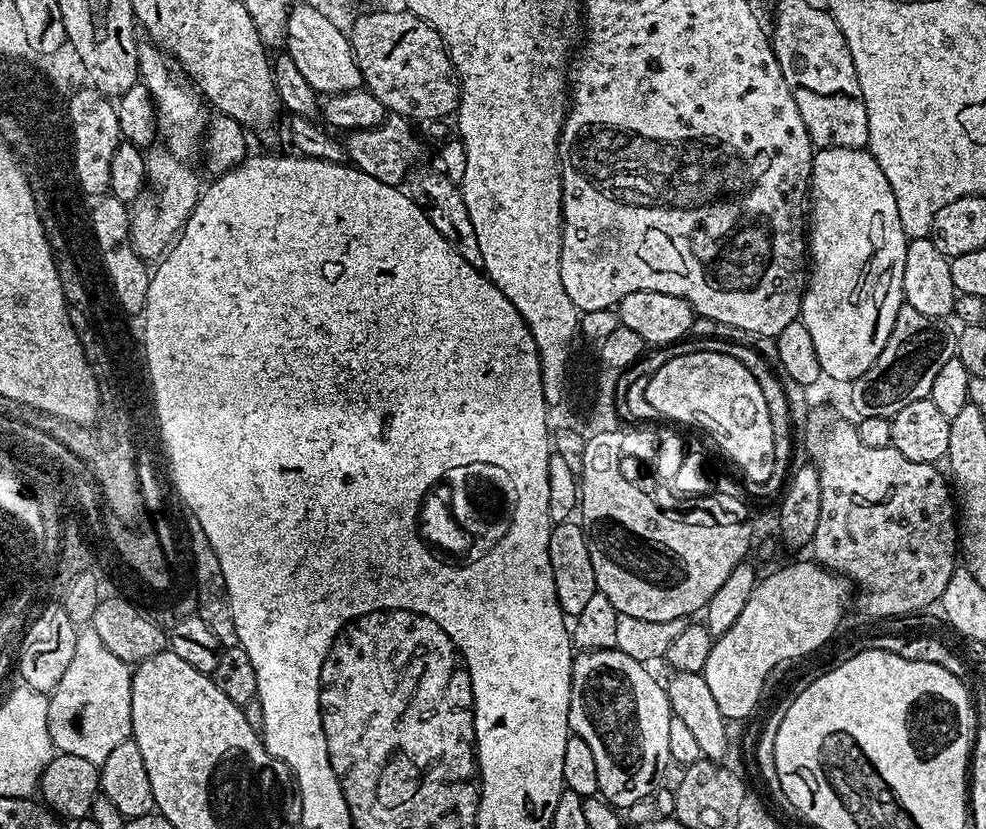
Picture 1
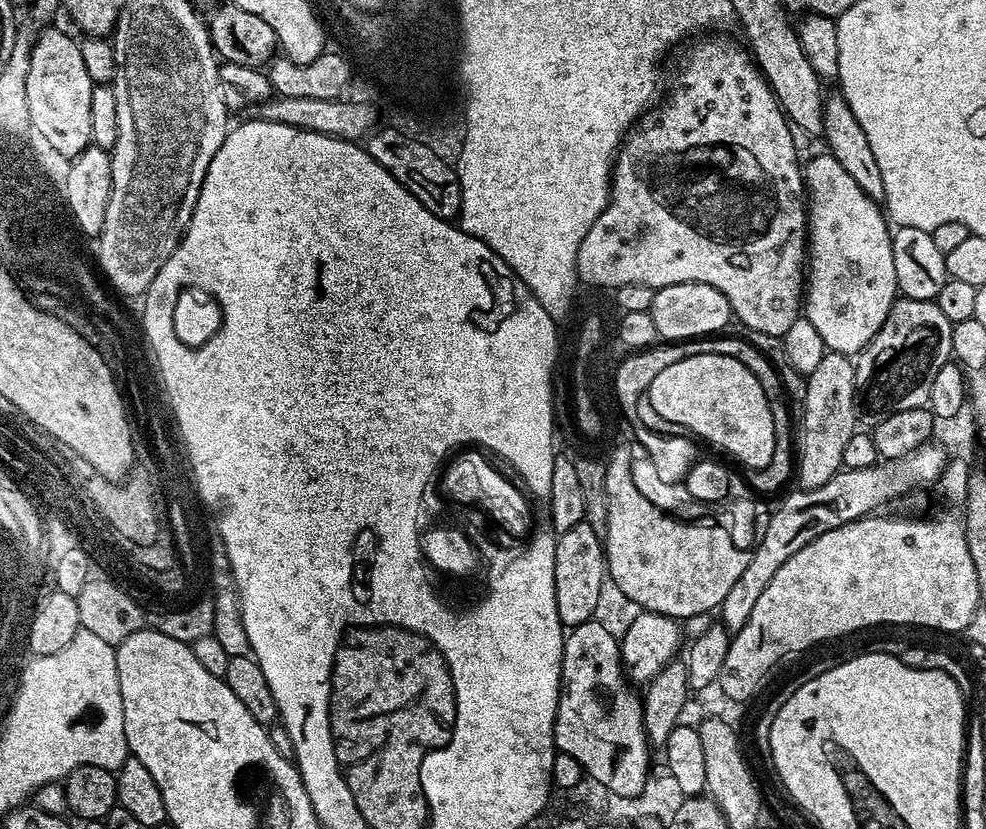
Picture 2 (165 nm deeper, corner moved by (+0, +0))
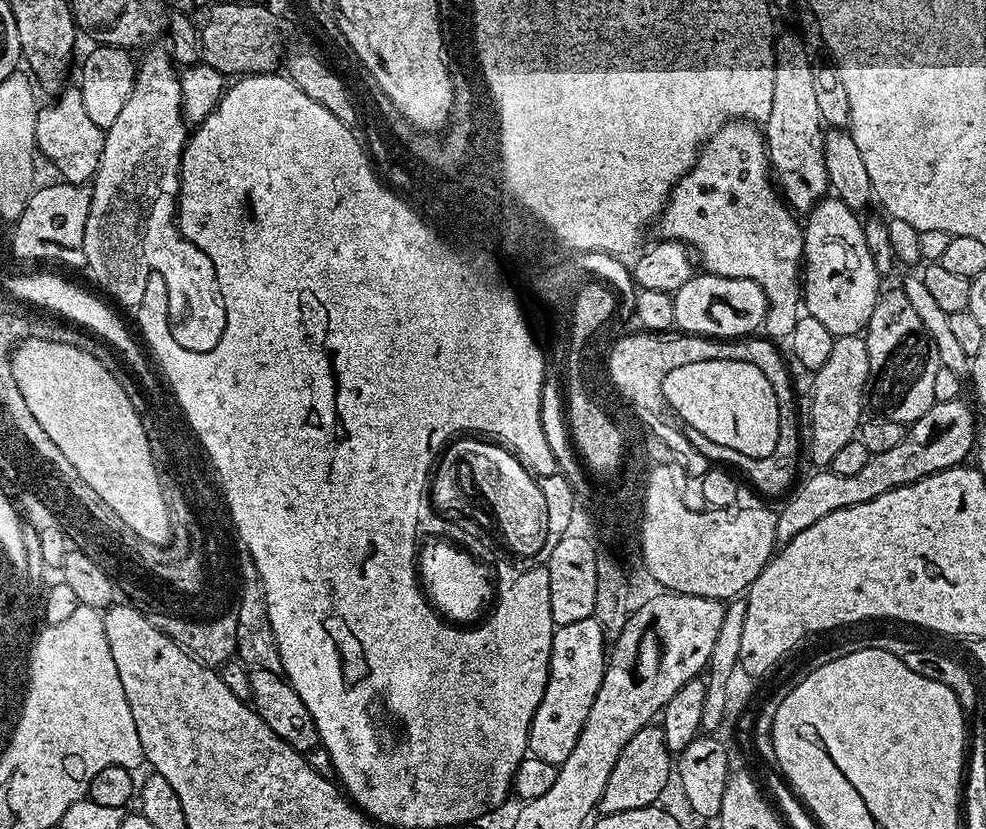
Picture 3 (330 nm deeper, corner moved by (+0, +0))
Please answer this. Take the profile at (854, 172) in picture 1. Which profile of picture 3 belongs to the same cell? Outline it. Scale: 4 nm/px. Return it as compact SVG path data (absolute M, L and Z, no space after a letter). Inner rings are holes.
M825 198L807 213L804 230L804 254L802 257L802 304L807 315L818 318L835 338L863 333L870 322L870 314L876 298L882 291L882 277L870 258L870 246L866 246L866 234L861 217L835 198Z

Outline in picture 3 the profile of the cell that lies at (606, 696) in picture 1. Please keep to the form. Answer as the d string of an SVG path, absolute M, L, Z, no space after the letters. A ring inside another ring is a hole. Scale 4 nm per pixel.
M597 620L570 622L570 626L559 626L553 631L546 690L542 702L538 702L528 735L531 755L557 766L570 758L570 750L574 750L582 726L586 726L586 714L590 714L594 706L594 694L598 694L598 686L602 686L605 663L606 637Z

